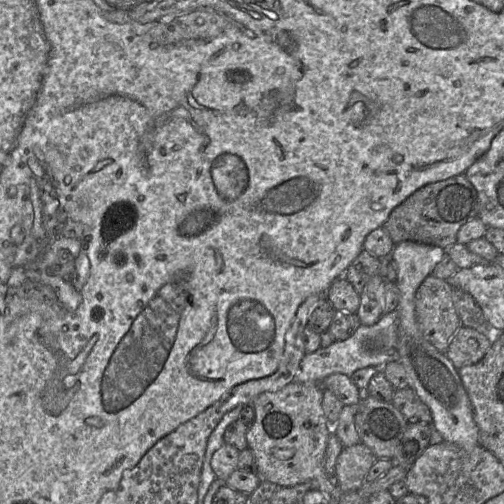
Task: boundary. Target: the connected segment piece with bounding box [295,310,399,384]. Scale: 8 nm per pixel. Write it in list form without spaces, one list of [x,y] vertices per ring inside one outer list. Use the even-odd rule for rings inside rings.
[[[396,310],[384,313],[373,325],[361,324],[348,339],[335,340],[328,347],[320,347],[313,353],[306,353],[301,360],[295,381],[318,384],[333,373],[341,373],[351,377],[355,371],[361,368],[373,366],[382,369],[386,363],[398,361],[398,324]]]

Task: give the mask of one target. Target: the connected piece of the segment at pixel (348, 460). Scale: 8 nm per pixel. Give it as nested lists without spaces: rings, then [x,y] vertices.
[[[362,442],[344,447],[337,458],[333,480],[343,493],[361,491],[376,459]]]

